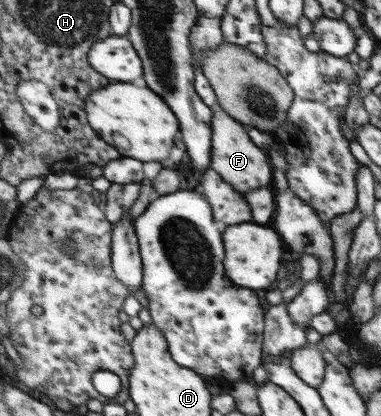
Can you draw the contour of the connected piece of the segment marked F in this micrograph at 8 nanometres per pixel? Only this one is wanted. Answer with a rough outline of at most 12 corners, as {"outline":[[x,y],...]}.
{"outline":[[219,103],[212,165],[247,193],[273,181],[265,149]]}

